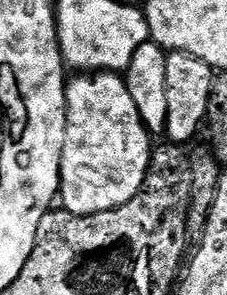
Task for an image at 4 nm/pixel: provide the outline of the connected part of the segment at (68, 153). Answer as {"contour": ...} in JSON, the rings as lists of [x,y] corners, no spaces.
{"contour":[[[99,70],[81,72],[73,77],[68,79],[65,87],[67,132],[63,136],[59,202],[64,210],[72,214],[98,214],[117,210],[143,188],[143,180],[149,171],[151,135],[143,124],[143,116],[139,116],[139,108],[135,108],[135,99],[120,73]]]}

